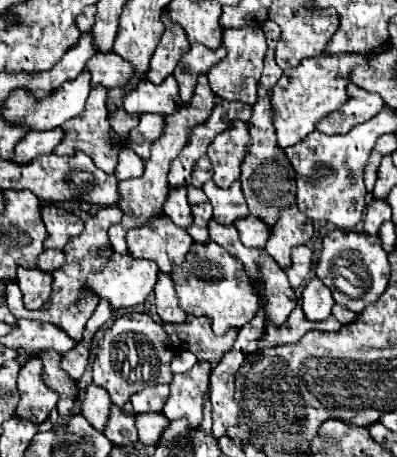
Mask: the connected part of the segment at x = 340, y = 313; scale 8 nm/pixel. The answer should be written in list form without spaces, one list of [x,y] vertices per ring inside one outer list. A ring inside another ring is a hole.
[[[333,305],[333,317],[337,319],[337,321],[341,321],[343,325],[349,325],[357,315],[353,313],[353,311],[349,311],[349,309],[345,309],[345,307],[341,307],[341,305]]]

